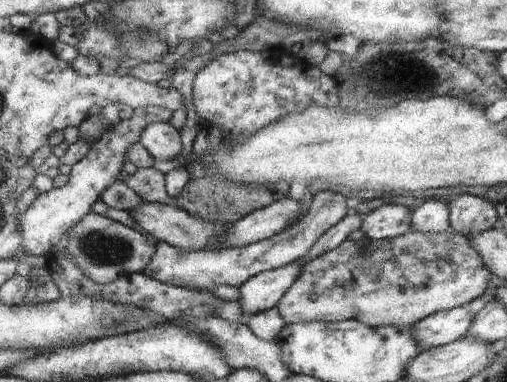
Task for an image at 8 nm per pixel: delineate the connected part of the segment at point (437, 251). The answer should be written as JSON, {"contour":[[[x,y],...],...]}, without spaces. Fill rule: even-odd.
{"contour":[[[411,231],[401,237],[381,241],[364,237],[359,241],[345,240],[334,250],[309,260],[303,266],[296,283],[275,308],[279,310],[279,316],[286,325],[358,319],[371,327],[414,326],[441,310],[450,310],[476,301],[487,292],[491,274],[479,252],[464,235]]]}

